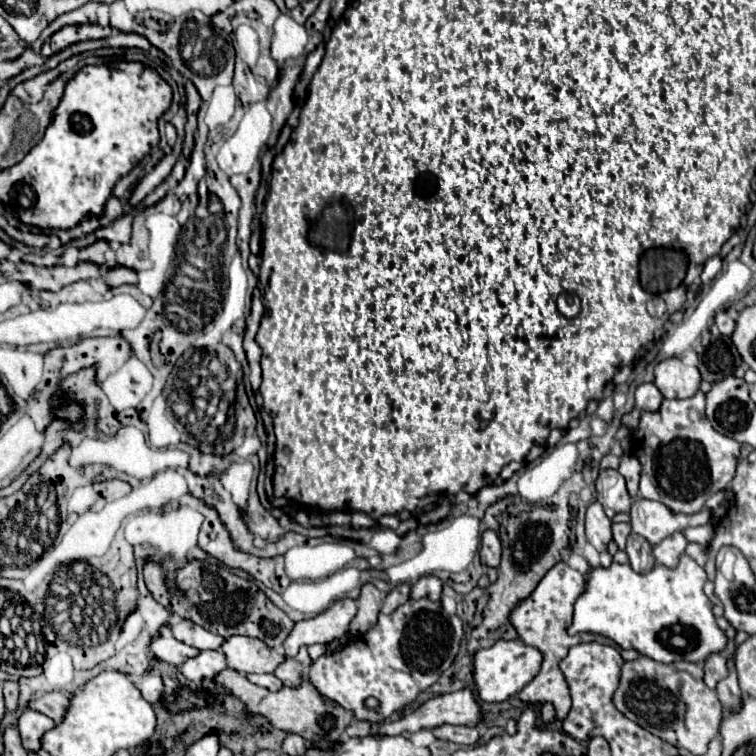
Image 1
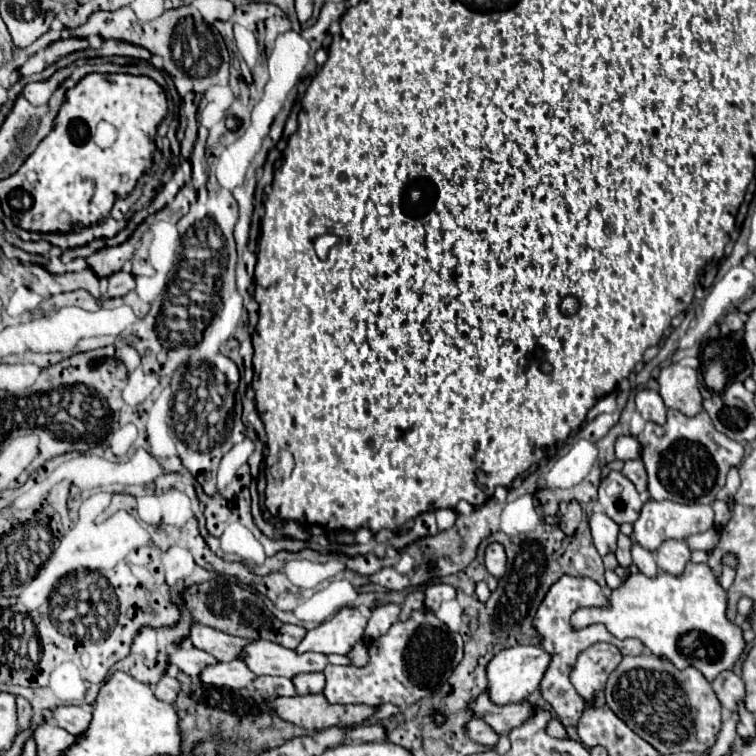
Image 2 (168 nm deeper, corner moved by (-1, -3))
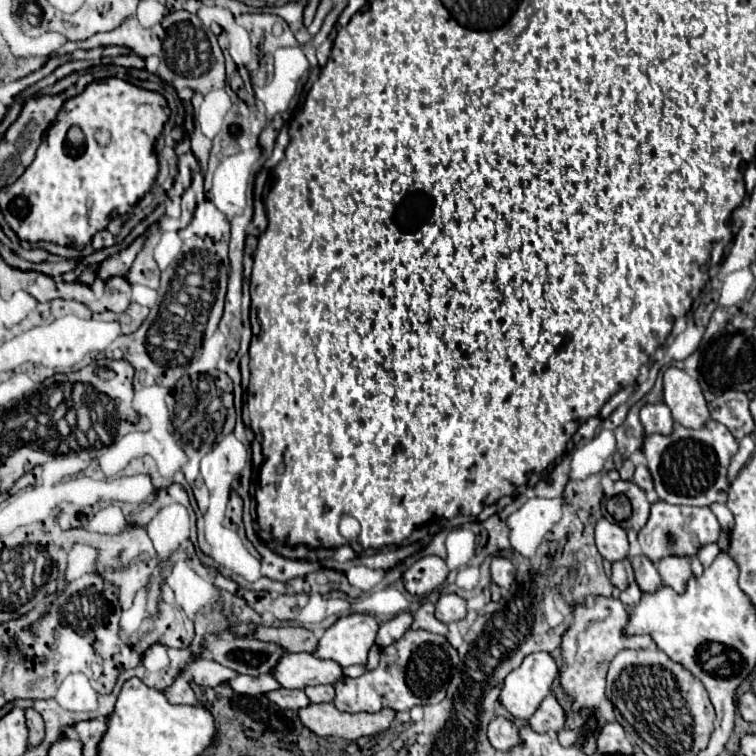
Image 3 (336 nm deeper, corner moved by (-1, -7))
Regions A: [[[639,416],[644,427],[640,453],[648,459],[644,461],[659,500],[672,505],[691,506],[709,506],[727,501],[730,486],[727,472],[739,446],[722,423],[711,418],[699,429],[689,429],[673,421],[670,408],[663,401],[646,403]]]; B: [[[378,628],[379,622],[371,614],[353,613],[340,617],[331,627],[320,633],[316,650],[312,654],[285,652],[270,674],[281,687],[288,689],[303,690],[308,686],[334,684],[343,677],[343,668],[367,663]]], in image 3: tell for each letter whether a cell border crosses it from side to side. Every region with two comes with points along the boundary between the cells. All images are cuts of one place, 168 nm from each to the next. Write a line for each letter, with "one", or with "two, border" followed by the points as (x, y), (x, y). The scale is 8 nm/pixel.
A: two, border (675, 422), (668, 434), (644, 434)
B: two, border (310, 654), (318, 658), (334, 660), (342, 668)

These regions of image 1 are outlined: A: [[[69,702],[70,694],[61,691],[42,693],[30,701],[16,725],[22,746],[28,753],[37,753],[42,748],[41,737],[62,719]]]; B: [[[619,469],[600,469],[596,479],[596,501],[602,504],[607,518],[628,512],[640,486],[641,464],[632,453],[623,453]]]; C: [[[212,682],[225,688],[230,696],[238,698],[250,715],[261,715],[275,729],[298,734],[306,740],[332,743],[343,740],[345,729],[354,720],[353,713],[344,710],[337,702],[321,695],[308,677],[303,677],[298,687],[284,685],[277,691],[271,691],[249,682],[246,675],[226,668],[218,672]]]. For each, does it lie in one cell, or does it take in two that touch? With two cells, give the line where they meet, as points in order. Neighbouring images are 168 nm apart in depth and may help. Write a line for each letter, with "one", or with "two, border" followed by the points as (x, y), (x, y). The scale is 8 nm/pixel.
A: two, border (29, 706), (44, 713), (55, 722)
B: two, border (618, 470), (625, 481), (628, 496), (632, 500)
C: one

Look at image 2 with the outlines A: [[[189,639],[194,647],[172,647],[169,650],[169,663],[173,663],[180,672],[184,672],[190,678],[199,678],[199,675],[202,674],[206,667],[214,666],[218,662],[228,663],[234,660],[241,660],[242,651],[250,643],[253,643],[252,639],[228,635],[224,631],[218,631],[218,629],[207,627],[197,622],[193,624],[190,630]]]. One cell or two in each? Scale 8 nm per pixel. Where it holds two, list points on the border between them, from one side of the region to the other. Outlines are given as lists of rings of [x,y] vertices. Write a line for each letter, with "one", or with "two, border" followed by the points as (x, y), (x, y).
A: two, border (194, 647), (205, 650), (219, 661)

